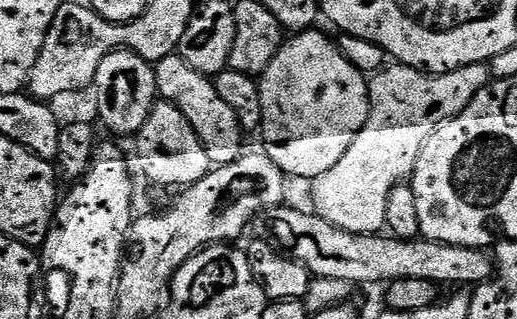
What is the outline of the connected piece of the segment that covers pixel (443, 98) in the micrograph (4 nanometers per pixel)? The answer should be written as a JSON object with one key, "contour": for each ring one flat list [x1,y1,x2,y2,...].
{"contour":[[388,64,370,78,371,110,365,127,349,143,349,151,341,155,341,160,334,167,329,167,325,175,314,178,311,185,311,201,314,212,324,217,333,227,341,227,350,233,378,234,386,226,385,203,393,187,404,184,415,172,417,155,425,147,425,139,441,123,459,116,465,107,489,84,489,73,486,68,477,65,466,65,457,71,448,73,423,73,420,69,411,69,408,65]]}

